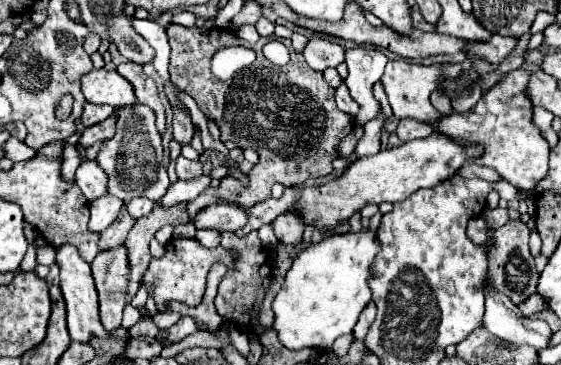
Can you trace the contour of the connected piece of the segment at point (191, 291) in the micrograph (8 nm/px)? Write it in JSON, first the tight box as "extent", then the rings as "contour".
{"extent":[142,238,234,312],"contour":[[[172,238],[166,244],[164,256],[150,260],[142,284],[146,292],[154,298],[158,312],[168,312],[170,300],[182,302],[186,306],[198,306],[206,288],[206,274],[214,262],[224,262],[226,266],[232,266],[234,252],[224,250],[222,246],[204,248],[196,238]]]}

